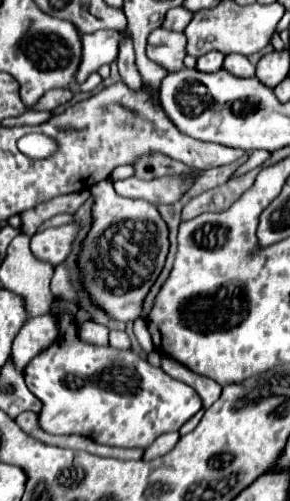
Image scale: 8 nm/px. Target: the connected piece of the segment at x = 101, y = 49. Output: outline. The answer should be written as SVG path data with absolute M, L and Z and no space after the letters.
M95 31L81 37L83 43L83 59L77 71L77 85L81 85L91 73L95 73L101 65L113 63L119 53L119 33L115 31Z

